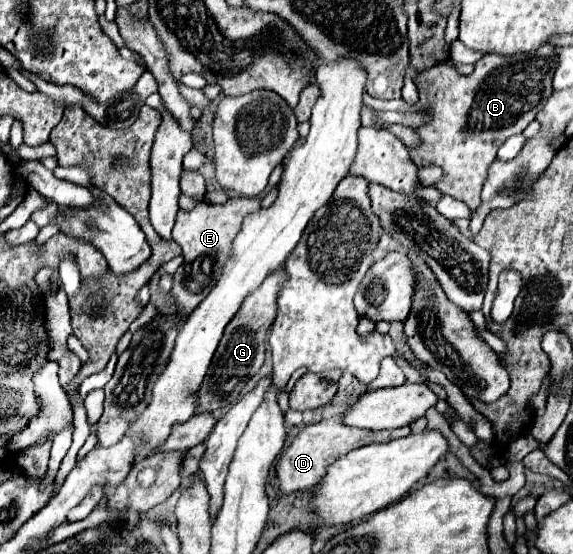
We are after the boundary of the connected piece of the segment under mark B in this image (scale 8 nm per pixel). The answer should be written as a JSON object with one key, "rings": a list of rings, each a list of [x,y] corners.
{"rings":[[[545,44],[541,48],[535,48],[533,52],[519,52],[517,56],[497,56],[487,54],[483,56],[473,74],[461,76],[455,72],[455,68],[449,68],[447,64],[439,64],[435,68],[429,68],[421,74],[419,80],[419,102],[409,106],[405,100],[375,100],[367,92],[363,95],[363,103],[371,108],[379,110],[395,110],[401,114],[413,114],[413,112],[425,112],[429,116],[427,124],[423,124],[419,130],[419,144],[415,148],[409,148],[409,156],[417,166],[435,164],[443,170],[441,180],[435,184],[435,188],[443,194],[451,194],[457,200],[463,200],[471,210],[475,210],[481,202],[481,188],[487,178],[487,168],[495,160],[499,146],[513,134],[521,134],[529,122],[535,120],[535,114],[541,110],[541,100],[547,100],[547,96],[553,92],[551,80],[557,68],[555,58],[555,46]]]}

